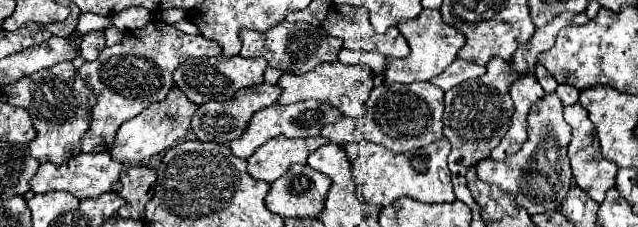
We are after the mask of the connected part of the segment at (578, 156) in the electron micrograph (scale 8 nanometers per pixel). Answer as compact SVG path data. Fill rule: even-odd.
M577 103L577 105L571 105L571 107L565 107L563 111L563 117L565 121L571 125L571 143L569 143L569 159L571 159L571 169L573 169L573 179L575 183L587 191L587 195L601 203L605 199L605 193L607 189L615 187L615 177L617 177L617 165L603 159L601 155L601 149L599 149L599 139L597 139L597 133L595 133L595 125L591 123L589 119L589 113L587 109Z

